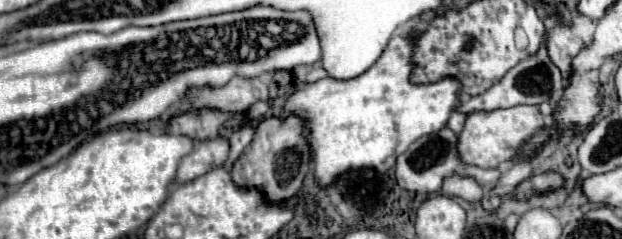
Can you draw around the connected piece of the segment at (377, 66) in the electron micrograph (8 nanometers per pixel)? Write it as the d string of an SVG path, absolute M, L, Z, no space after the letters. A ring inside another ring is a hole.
M392 37L382 57L366 73L348 81L326 77L288 95L282 117L290 117L290 113L306 117L306 141L310 141L314 183L318 187L326 189L338 177L356 169L386 173L416 139L436 133L446 125L450 113L460 105L456 95L460 83L456 79L442 79L434 85L412 85L412 53L412 41Z

